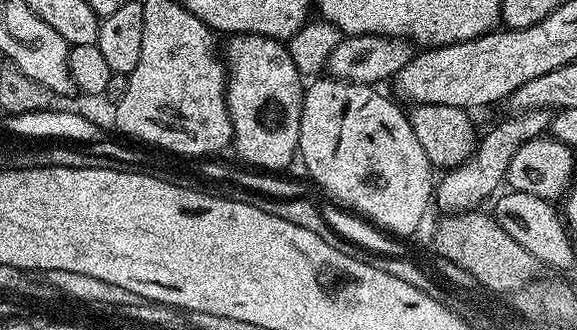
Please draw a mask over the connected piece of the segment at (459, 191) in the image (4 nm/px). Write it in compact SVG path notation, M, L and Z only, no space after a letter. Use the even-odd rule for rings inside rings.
M547 108L513 112L509 116L505 121L494 126L492 133L486 134L485 137L483 134L482 140L469 160L463 165L456 166L455 169L447 170L441 181L439 178L434 189L434 201L436 205L438 203L444 208L445 214L472 211L483 206L480 204L488 196L491 198L505 184L508 161L514 155L514 151L518 151L522 143L535 137L543 137L549 132L550 113Z

